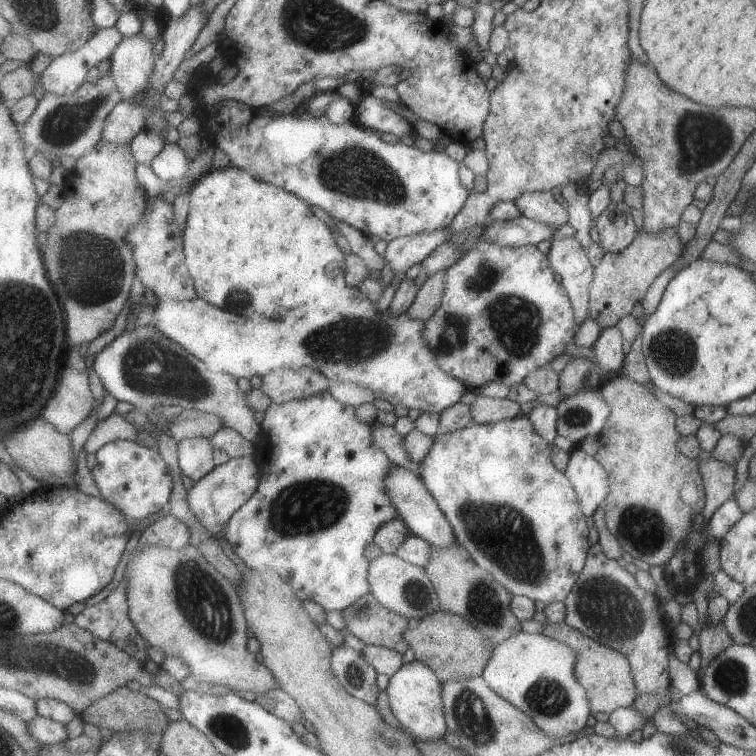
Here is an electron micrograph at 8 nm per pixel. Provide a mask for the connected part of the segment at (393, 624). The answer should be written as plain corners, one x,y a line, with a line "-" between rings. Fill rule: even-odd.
372,592
341,612
347,620
348,631
365,645
385,646
401,654
409,650
405,630
412,624
411,620
389,610

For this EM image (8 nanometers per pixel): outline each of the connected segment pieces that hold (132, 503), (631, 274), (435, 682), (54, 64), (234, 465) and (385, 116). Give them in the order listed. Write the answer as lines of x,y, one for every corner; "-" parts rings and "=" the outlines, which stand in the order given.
119,439
103,446
96,452
96,457
97,464
91,471
95,486
105,500
117,506
127,519
143,520
171,504
175,484
168,461
160,451
151,450
137,441
=
676,227
665,228
663,232
641,232
621,252
603,252
601,262
593,267
592,281
587,293
588,316
602,329
615,326
621,316
630,315
633,306
641,302
649,285
682,252
=
421,660
405,663
403,668
397,671
395,676
389,679
387,686
390,698
390,707
403,728
417,740
423,742
435,742
435,740
444,740
448,732
448,720
443,700
444,683
441,682
437,672
429,668
429,664
=
114,26
99,29
83,48
78,48
73,52
68,52
54,58
50,65
43,71
43,74
39,76
39,82
43,85
47,93
58,95
75,94
85,82
88,82
88,74
93,66
99,66
105,58
112,58
112,54
117,50
121,42
123,42
123,38
123,34
=
254,456
233,458
227,464
219,465
207,476
194,483
187,492
187,500
195,516
199,518
201,524
215,536
219,538
224,530
223,537
226,538
226,528
228,521
233,518
233,514
239,510
250,498
253,498
261,480
261,470
255,462
=
376,96
362,97
355,106
355,117
363,126
377,130
377,132
390,132
398,138
415,135
413,122
402,118
385,105
385,101

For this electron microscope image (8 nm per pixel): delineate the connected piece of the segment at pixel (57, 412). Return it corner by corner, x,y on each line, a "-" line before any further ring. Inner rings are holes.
69,366
63,367
59,372
55,394
42,411
41,415
61,434
71,434
97,408
89,384
89,369
85,368
85,372
81,372

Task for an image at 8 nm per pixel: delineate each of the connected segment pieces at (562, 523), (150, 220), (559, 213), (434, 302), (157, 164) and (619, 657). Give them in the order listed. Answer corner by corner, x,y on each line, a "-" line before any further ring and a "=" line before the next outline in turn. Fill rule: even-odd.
521,414
517,418
501,420
493,424
480,425
473,422
467,428
449,432
449,434
439,434
439,436
435,437
435,442
433,442
427,458
421,462
421,478
423,482
425,482
435,500
439,503
441,510
447,515
455,531
455,536
469,550
469,554
473,556
477,564
481,565
481,568
485,568
489,572
489,576
493,576
493,580
497,584
501,584
507,592
512,595
525,596
534,602
543,602
545,605
553,602
562,602
565,596
569,594
569,590
571,590
573,583
577,580
577,576
579,576
579,572
584,566
590,546
588,527
585,523
586,516
581,510
576,492
573,490
569,479
553,466
551,459
552,447
552,444
549,444
548,441
543,440
537,434
533,424
529,422
528,416
=
163,194
153,197
148,202
146,212
141,218
141,222
129,232
127,236
131,248
133,248
134,257
137,263
136,278
141,282
144,288
152,290
155,296
160,300
192,301
199,299
195,281
191,276
186,263
186,254
184,251
184,231
181,224
177,222
175,216
174,203
168,202
163,198
=
550,191
525,192
513,204
525,218
547,224
547,226
561,226
567,222
567,211
559,205
=
439,270
437,274
427,277
413,306
408,310
413,320
427,320
441,308
447,290
447,275
448,270
=
167,143
165,150
153,160
151,168
162,181
182,180
189,170
189,160
177,143
=
546,622
543,625
541,634
561,641
575,652
573,676
586,692
591,714
595,712
609,714
615,708
630,706
638,692
635,690
635,685
633,684
628,658
624,654
610,649
603,644
597,644
597,642
589,640
584,634
567,626
564,622
557,624

